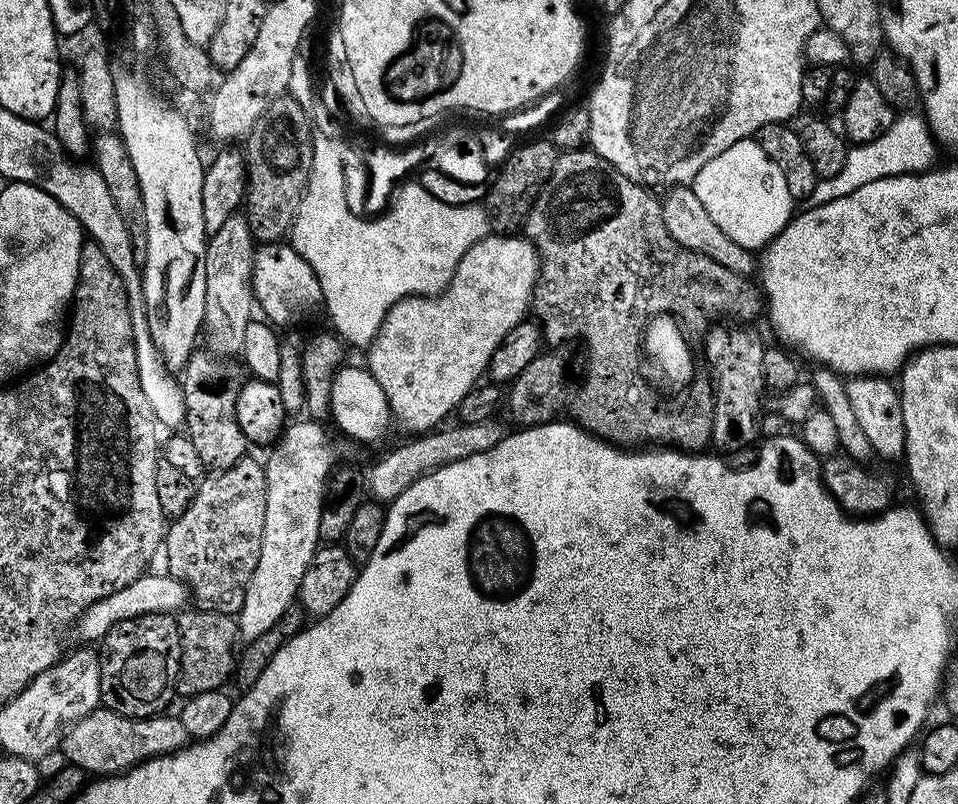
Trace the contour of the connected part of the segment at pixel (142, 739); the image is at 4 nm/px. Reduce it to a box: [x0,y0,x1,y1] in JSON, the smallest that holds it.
[62,708,190,778]

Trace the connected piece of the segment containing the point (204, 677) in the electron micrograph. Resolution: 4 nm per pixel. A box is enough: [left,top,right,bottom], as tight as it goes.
[176,607,238,697]

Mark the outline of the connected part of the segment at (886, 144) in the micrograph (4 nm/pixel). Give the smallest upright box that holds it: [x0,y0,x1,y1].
[810,114,938,205]

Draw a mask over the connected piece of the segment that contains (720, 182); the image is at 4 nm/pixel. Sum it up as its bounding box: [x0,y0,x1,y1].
[690,138,794,249]

